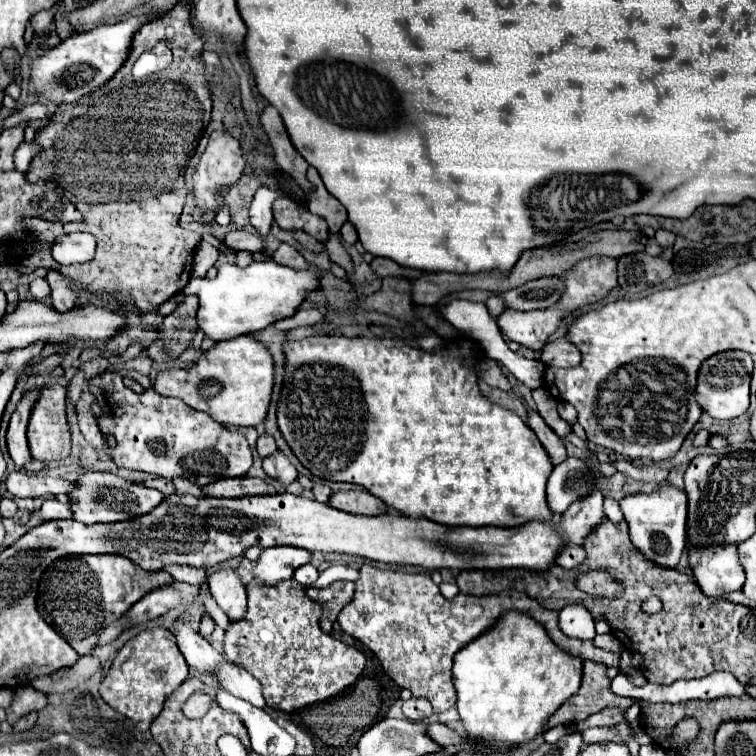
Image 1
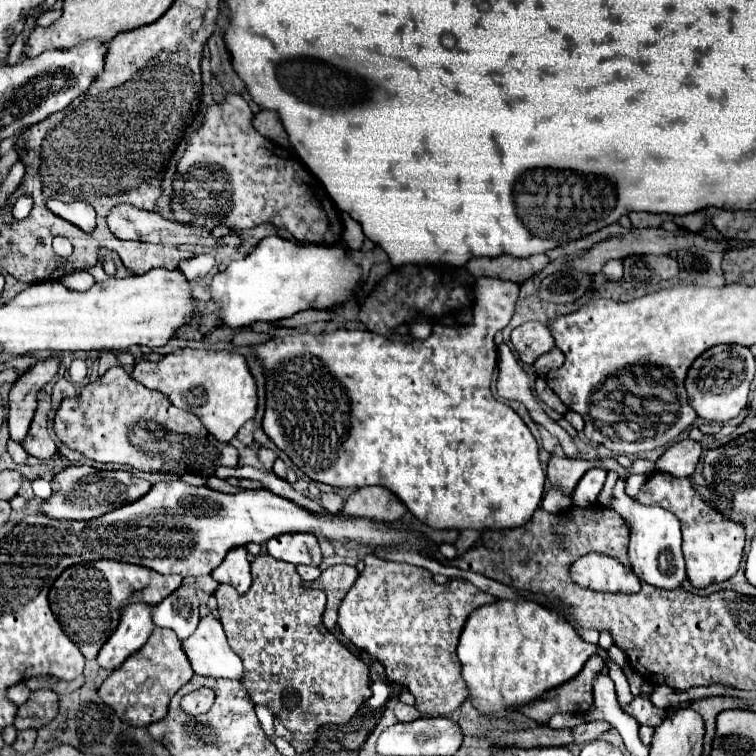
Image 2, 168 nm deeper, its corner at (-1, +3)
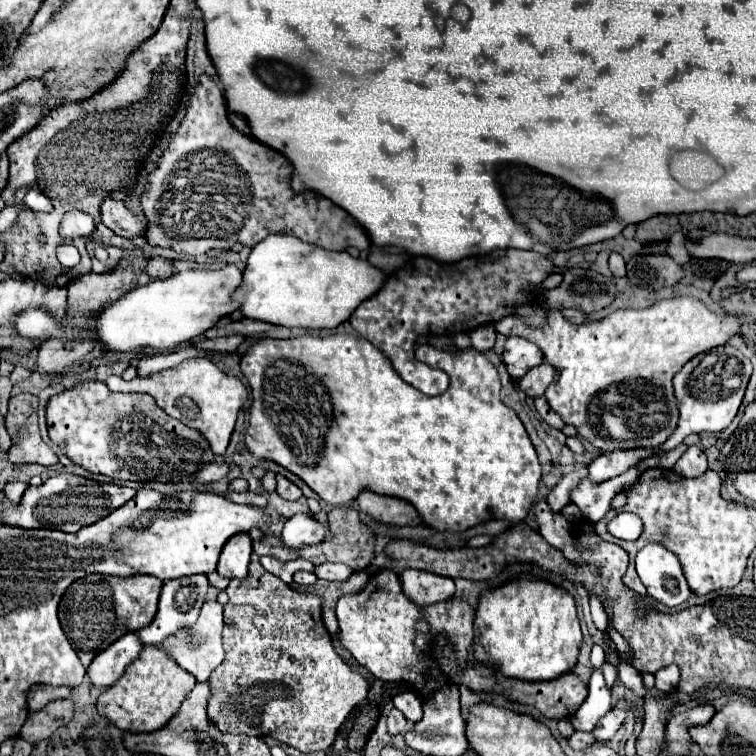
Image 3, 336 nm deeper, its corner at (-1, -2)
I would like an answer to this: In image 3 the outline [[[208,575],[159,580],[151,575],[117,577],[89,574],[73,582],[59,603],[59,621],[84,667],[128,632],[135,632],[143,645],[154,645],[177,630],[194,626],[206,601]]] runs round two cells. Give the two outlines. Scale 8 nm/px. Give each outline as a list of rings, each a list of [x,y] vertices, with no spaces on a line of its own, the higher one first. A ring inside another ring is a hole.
[[[89,574],[73,582],[59,603],[59,621],[84,667],[93,658],[128,632],[136,632],[153,622],[163,581],[151,575],[117,577]]]
[[[194,574],[188,577],[173,578],[163,581],[161,594],[159,596],[158,609],[155,613],[153,622],[149,626],[140,628],[135,633],[141,639],[143,645],[154,645],[168,638],[170,634],[176,633],[177,630],[188,629],[194,626],[199,617],[201,605],[206,601],[206,594],[210,583],[208,575]]]

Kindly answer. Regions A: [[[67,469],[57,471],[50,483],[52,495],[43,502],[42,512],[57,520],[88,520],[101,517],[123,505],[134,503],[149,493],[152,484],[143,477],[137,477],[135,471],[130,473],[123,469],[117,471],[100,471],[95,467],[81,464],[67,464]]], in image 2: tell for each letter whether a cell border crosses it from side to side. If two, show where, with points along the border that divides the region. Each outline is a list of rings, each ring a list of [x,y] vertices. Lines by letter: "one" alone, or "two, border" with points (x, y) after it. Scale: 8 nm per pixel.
A: one

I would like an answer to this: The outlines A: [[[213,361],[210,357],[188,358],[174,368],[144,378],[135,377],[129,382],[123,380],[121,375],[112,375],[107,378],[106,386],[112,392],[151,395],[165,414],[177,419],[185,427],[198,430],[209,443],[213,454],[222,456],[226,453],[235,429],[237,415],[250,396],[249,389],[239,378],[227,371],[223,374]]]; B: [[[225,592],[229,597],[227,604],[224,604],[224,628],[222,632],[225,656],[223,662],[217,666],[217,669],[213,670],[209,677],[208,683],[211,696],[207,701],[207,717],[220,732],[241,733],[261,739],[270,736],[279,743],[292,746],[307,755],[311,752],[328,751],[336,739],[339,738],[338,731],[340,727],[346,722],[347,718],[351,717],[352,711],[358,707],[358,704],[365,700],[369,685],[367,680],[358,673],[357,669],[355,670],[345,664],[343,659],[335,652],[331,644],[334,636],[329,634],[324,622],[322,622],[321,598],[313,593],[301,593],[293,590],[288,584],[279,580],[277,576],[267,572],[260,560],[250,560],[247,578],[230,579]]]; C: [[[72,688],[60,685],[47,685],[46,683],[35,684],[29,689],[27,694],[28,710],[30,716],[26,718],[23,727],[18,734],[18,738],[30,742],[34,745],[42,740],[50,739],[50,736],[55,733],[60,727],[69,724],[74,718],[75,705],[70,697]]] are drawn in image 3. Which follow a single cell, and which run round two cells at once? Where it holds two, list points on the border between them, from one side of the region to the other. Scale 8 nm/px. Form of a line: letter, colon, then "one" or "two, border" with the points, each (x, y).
A: one
B: one
C: two, border (69, 697), (51, 700), (41, 709), (30, 713)

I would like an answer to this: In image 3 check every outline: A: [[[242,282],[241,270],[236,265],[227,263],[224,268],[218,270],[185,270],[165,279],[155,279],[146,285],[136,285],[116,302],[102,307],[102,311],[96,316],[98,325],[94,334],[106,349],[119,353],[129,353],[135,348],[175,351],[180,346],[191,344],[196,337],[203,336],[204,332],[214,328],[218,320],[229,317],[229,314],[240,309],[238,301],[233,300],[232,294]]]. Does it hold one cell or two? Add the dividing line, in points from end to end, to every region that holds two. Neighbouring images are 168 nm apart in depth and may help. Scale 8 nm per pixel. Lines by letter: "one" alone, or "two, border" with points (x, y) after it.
A: one

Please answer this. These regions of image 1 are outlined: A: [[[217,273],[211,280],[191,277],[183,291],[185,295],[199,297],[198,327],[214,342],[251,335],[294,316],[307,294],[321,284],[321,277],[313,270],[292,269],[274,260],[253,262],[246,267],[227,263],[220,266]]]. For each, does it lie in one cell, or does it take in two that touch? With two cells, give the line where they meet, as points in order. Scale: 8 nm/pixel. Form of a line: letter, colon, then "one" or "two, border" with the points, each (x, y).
A: one

